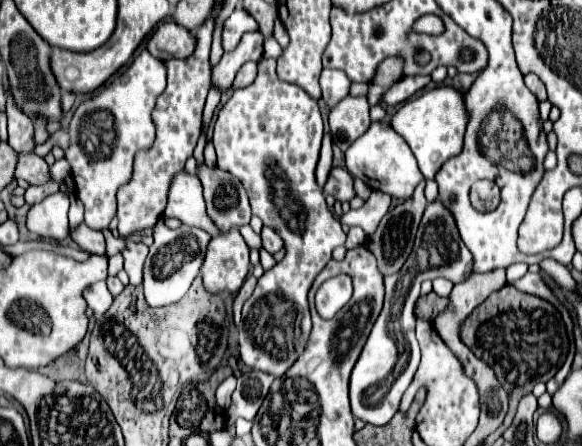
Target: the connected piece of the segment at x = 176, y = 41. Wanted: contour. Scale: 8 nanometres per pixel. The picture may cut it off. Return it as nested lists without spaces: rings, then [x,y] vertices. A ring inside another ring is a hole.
[[[165,21],[155,27],[147,39],[147,51],[157,59],[183,59],[193,53],[193,35],[185,27],[177,27],[173,21]]]

